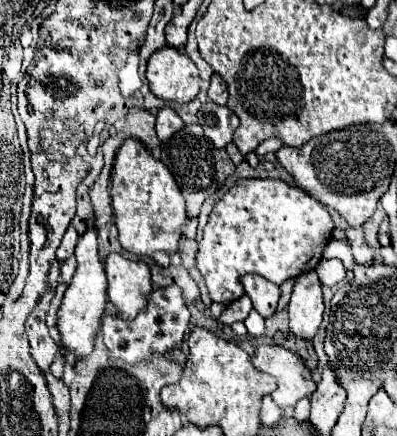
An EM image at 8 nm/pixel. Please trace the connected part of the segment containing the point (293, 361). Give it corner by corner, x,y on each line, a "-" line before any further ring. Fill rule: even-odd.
259,345
251,361
255,369
277,379
277,389
271,397
281,409
295,407
301,397
309,397
315,391
311,371
303,365
303,359
285,347

